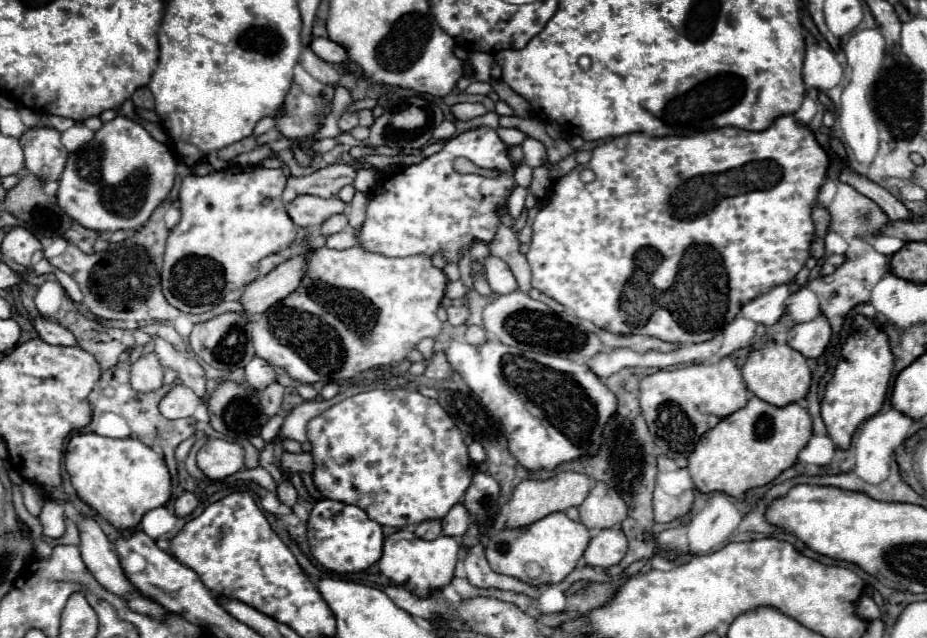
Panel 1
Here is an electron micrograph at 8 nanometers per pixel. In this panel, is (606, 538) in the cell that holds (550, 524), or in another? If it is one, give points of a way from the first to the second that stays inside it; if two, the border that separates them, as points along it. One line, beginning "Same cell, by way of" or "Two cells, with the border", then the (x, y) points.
Two cells, with the border (582, 563), (583, 555), (585, 554), (585, 551), (589, 546), (589, 541), (592, 539), (594, 533)

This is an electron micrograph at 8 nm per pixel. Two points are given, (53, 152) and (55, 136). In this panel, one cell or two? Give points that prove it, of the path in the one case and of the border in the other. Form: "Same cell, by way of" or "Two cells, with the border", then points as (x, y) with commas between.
Same cell, by way of (48, 145)

